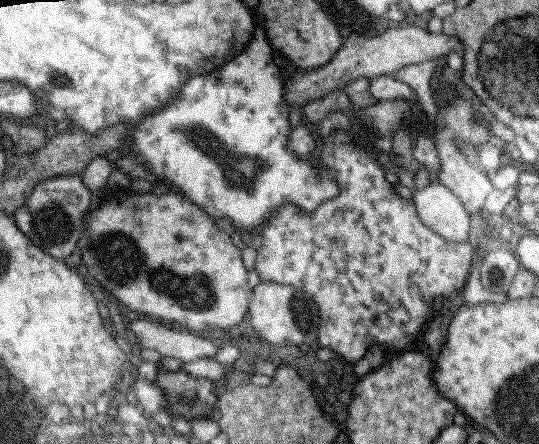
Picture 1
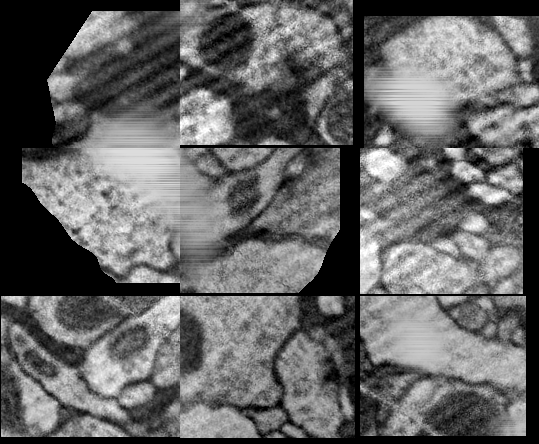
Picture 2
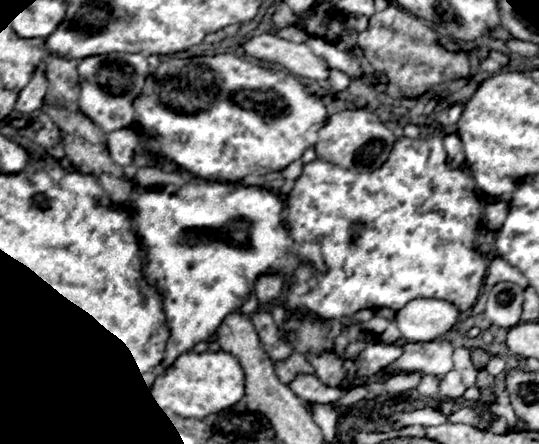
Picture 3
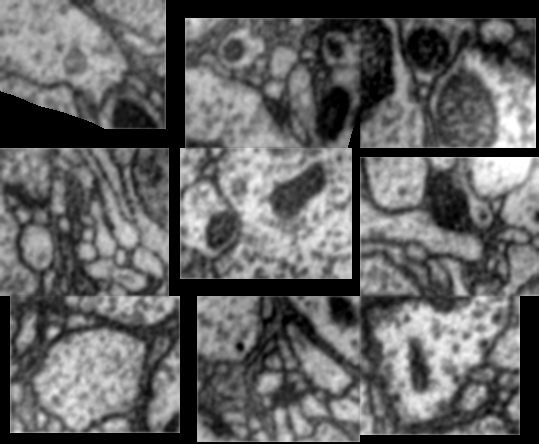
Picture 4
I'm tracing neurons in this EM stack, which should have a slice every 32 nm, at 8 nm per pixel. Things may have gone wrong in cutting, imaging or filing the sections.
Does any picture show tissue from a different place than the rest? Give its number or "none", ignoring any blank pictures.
2

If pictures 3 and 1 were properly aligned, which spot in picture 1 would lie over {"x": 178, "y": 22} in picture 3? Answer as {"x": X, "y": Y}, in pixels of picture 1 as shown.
{"x": 69, "y": 307}

